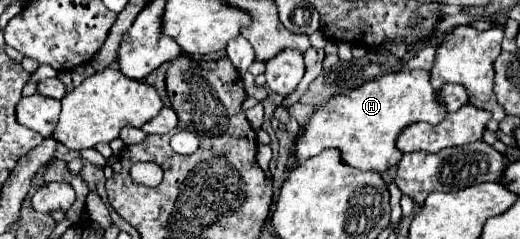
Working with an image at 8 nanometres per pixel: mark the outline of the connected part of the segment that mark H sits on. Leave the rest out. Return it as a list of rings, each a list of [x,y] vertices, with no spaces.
[[[403,69],[387,73],[321,105],[309,119],[303,135],[297,139],[295,155],[299,161],[305,161],[319,155],[325,147],[337,147],[347,165],[383,173],[403,159],[403,153],[395,147],[395,137],[399,137],[403,127],[419,121],[437,125],[447,117],[447,113],[449,111],[443,107],[443,97],[431,87],[429,71]]]

